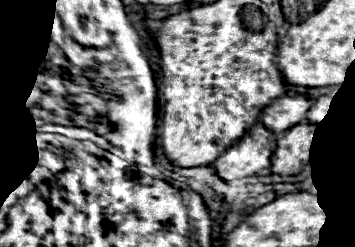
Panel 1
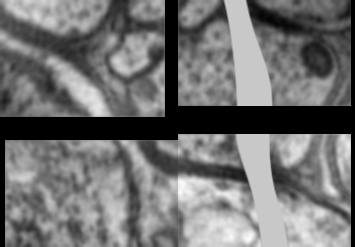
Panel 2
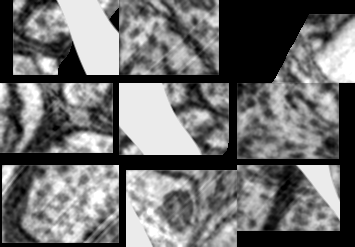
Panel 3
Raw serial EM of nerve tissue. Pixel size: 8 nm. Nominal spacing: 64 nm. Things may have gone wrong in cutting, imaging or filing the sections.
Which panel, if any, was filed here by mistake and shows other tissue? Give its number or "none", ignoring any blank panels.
none

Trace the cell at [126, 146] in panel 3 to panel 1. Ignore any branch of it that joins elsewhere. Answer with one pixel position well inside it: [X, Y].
[290, 110]

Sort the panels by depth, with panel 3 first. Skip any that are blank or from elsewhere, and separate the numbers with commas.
3, 2, 1

